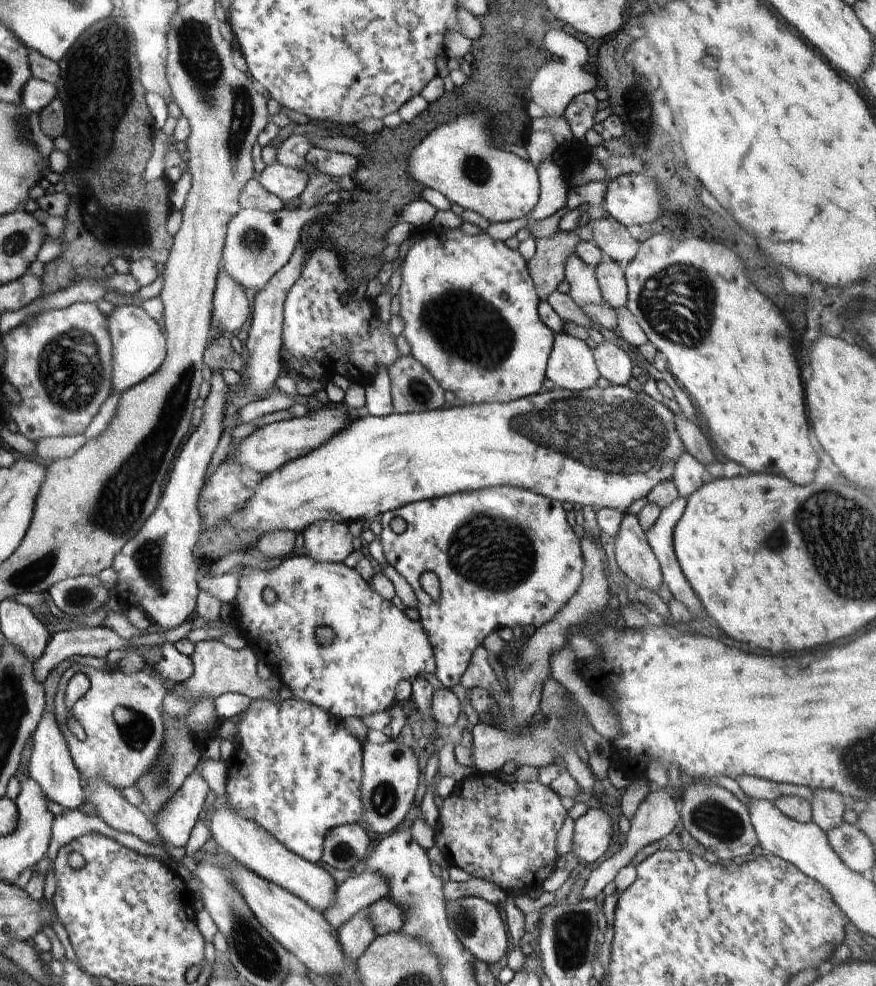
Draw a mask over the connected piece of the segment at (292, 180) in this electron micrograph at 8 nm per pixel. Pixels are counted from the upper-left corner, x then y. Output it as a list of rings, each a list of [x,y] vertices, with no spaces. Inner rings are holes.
[[[280,163],[266,166],[260,176],[255,175],[264,190],[281,198],[287,205],[295,204],[306,188],[309,176],[306,172]]]

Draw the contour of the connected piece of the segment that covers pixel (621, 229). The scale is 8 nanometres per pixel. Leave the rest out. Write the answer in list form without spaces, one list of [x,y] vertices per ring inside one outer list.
[[[616,219],[583,221],[592,228],[593,242],[603,252],[604,257],[614,260],[624,271],[634,260],[641,242],[630,236],[627,227]]]

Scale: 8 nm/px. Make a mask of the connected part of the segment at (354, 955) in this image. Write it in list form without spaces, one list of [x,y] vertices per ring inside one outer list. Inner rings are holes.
[[[366,908],[356,912],[350,920],[337,929],[337,932],[344,954],[354,963],[377,937],[372,924],[366,918]]]

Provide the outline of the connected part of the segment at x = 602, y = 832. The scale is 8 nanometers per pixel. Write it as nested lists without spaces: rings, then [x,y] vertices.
[[[588,808],[587,812],[574,821],[572,851],[579,862],[596,862],[608,850],[610,840],[615,839],[612,820],[600,808]]]

